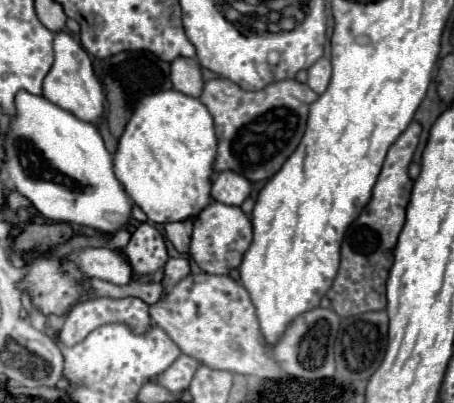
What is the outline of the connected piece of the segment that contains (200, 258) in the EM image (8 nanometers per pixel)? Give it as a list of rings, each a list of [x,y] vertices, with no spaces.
[[[213,201],[209,207],[205,207],[195,225],[193,225],[193,237],[191,237],[191,257],[193,261],[205,271],[215,275],[225,275],[231,269],[239,267],[243,253],[247,251],[253,237],[251,219],[241,211],[241,207],[225,205],[219,201]]]

